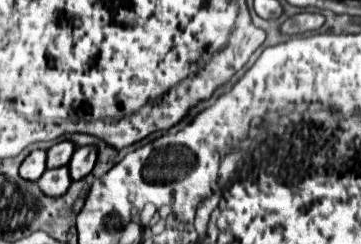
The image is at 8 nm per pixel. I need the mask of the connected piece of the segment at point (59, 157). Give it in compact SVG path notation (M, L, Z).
M70 141L56 143L56 145L48 151L46 167L48 167L48 169L56 169L56 167L64 167L64 165L68 165L72 153L74 153L74 145L72 145Z

